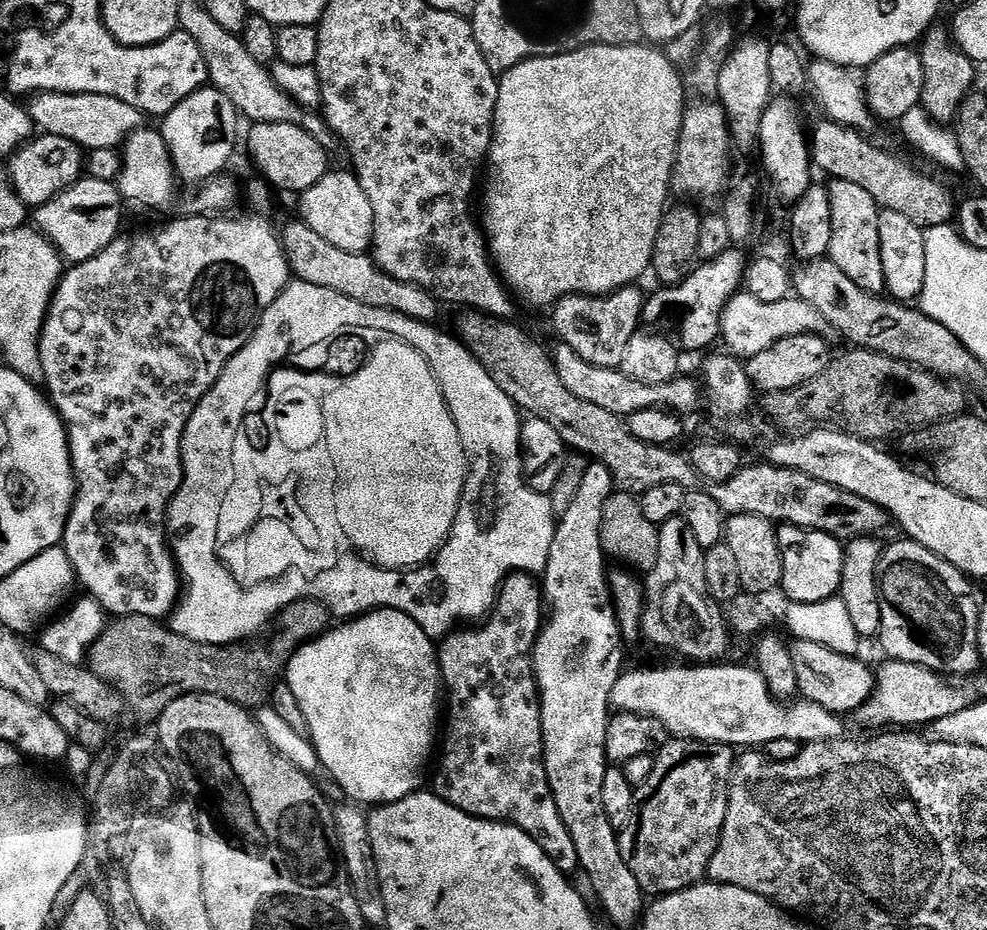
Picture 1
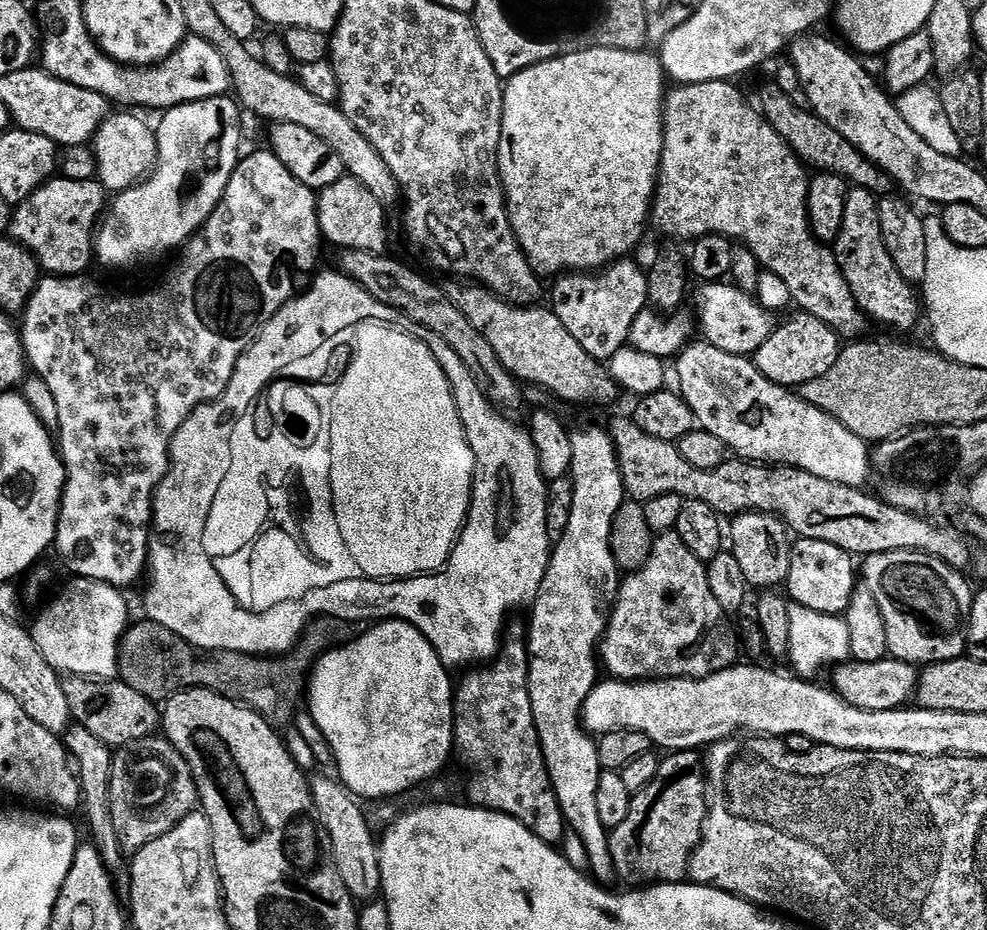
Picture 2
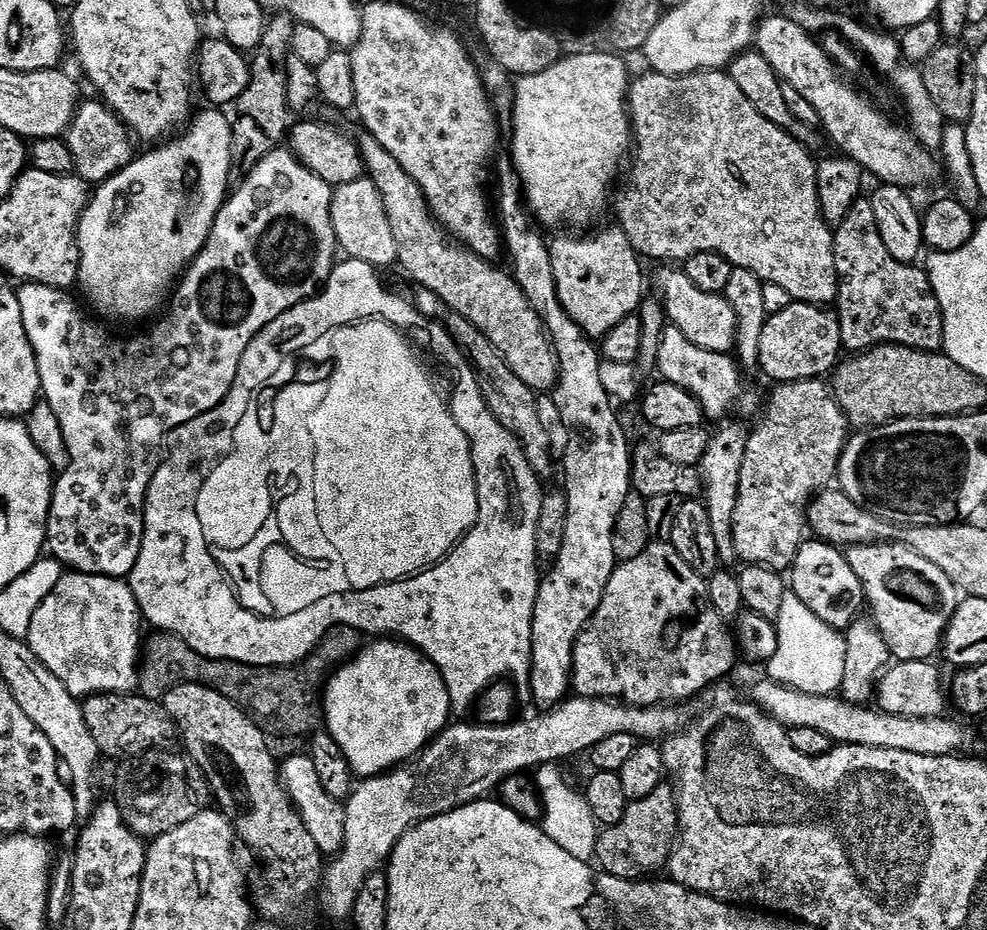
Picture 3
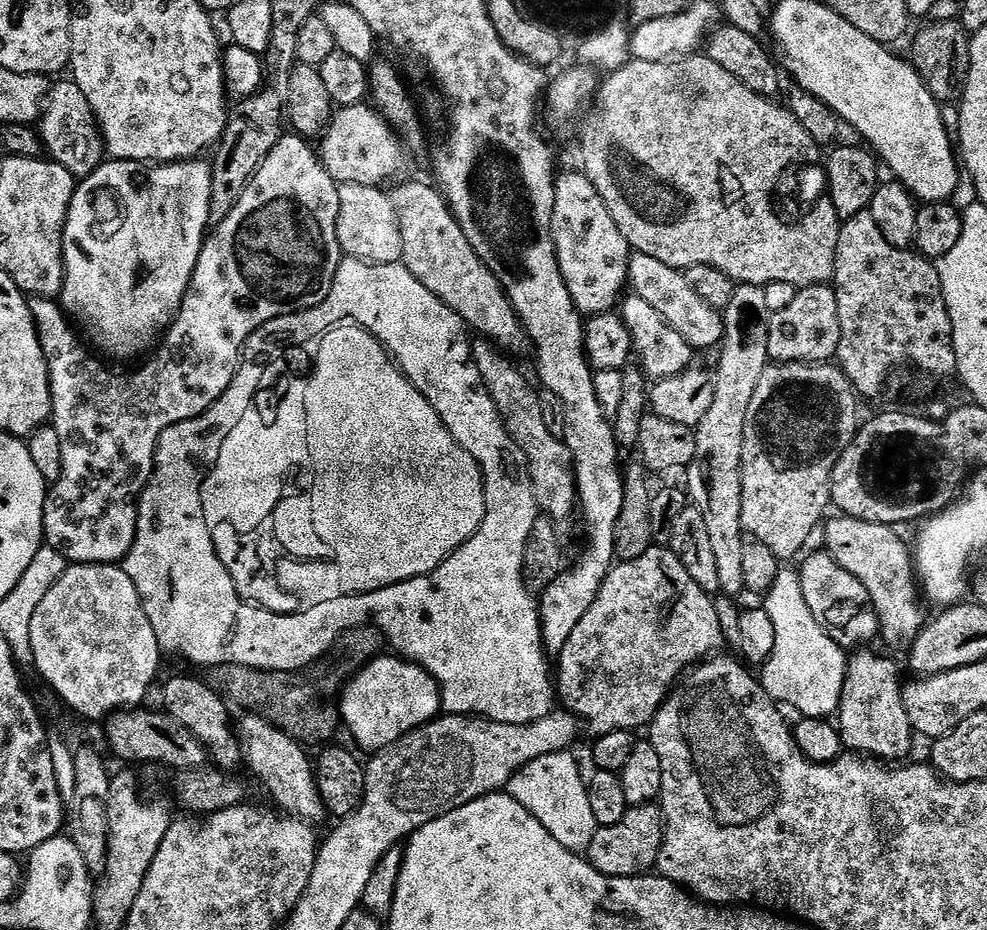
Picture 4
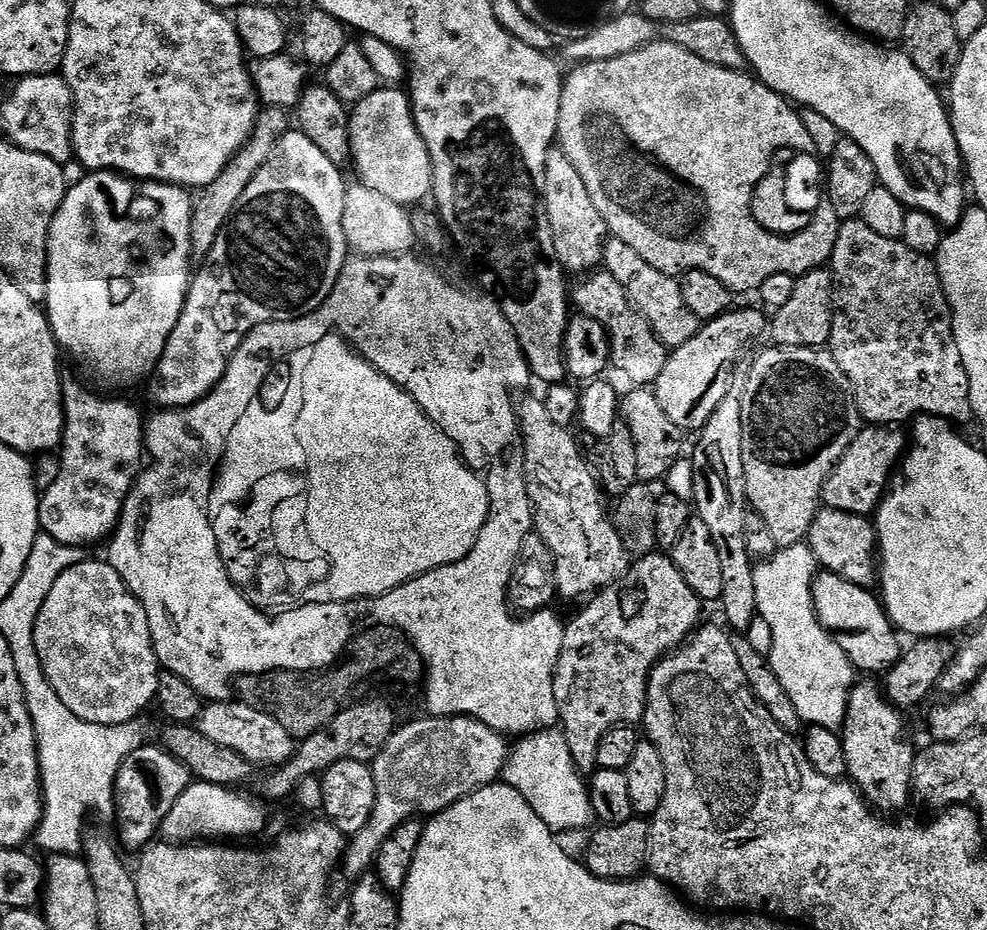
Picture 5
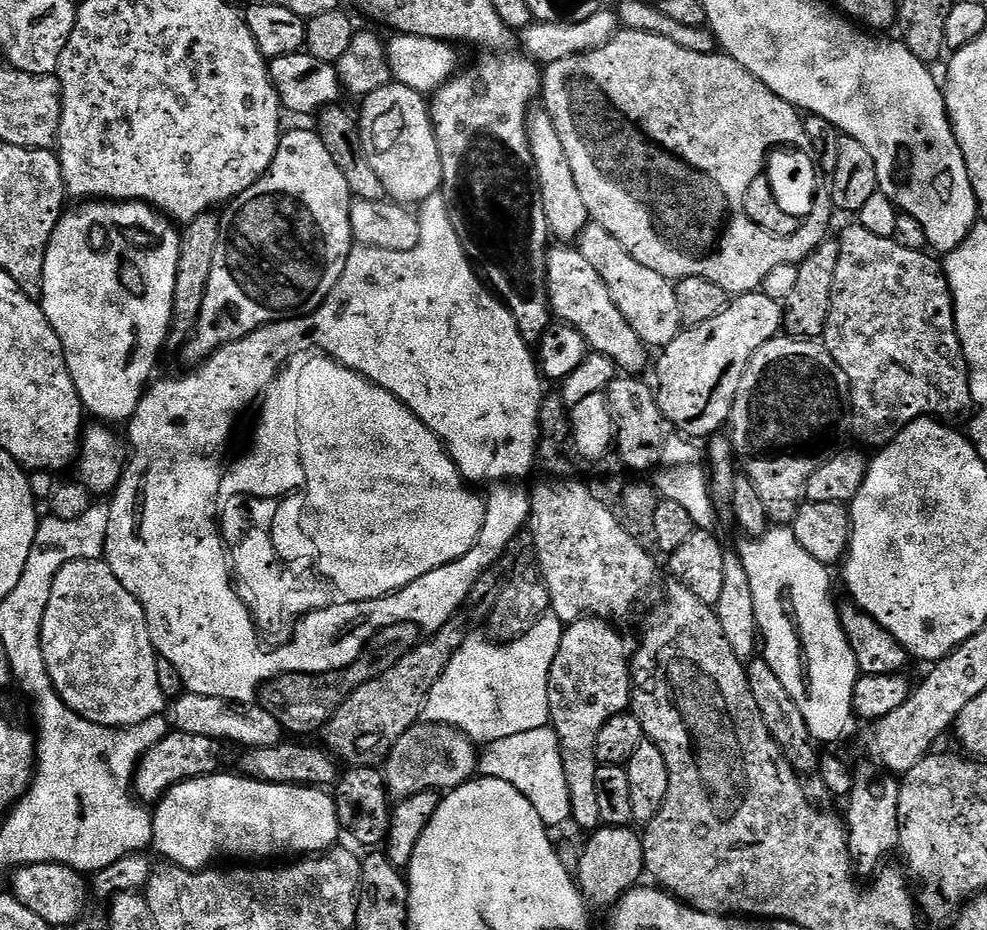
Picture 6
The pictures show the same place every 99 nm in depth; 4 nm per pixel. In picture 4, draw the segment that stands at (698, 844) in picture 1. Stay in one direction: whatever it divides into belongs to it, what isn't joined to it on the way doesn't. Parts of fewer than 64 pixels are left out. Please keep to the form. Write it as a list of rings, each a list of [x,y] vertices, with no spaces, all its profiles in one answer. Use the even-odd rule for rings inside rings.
[[[656,804],[629,807],[618,826],[599,827],[590,842],[586,859],[607,876],[642,876],[656,868],[660,847],[664,841],[664,814]]]

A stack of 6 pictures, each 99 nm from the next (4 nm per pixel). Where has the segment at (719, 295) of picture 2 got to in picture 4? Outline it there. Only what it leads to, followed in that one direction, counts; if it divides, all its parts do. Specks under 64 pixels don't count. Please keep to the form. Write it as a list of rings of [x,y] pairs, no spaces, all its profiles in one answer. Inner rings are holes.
[[[632,252],[628,258],[628,282],[631,291],[644,301],[650,302],[658,314],[671,328],[678,330],[682,338],[693,350],[700,348],[715,349],[720,341],[724,339],[724,317],[721,313],[714,311],[686,282],[683,271],[678,268],[666,266],[666,262],[658,262],[658,258],[650,258],[650,254]]]

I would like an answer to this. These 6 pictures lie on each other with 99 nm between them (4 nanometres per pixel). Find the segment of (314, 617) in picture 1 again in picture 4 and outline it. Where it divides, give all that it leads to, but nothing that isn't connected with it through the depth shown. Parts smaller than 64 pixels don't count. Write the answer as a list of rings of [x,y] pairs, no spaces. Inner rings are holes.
[[[357,627],[350,629],[349,632],[343,632],[336,639],[336,645],[324,655],[323,660],[316,660],[306,668],[299,668],[293,672],[267,672],[264,668],[251,668],[241,664],[223,664],[207,673],[206,682],[224,699],[225,704],[233,709],[241,708],[239,710],[241,713],[257,716],[270,722],[300,744],[324,746],[331,741],[328,739],[335,734],[336,727],[339,729],[342,724],[337,701],[333,698],[339,697],[340,693],[344,691],[344,685],[356,673],[361,672],[370,661],[381,655],[385,648],[385,638],[377,628]]]

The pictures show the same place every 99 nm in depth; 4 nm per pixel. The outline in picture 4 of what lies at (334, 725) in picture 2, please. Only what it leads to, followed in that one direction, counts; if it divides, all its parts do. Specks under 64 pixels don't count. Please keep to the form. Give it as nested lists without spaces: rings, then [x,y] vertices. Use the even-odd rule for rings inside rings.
[[[381,654],[356,673],[338,697],[340,719],[356,739],[357,749],[365,748],[368,754],[382,751],[386,746],[398,742],[423,724],[441,715],[440,685],[428,671],[399,655]]]

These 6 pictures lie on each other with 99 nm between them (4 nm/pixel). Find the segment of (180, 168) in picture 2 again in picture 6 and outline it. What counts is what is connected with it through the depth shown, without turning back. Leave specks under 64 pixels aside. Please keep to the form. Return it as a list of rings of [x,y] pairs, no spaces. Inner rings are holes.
[[[99,198],[80,202],[77,208],[69,207],[61,215],[54,234],[46,250],[44,263],[44,291],[42,307],[50,326],[58,334],[62,342],[62,350],[66,354],[66,366],[70,370],[70,378],[74,378],[74,386],[78,390],[78,398],[84,404],[85,413],[89,417],[109,425],[119,425],[131,420],[134,410],[138,410],[138,402],[144,397],[152,371],[160,360],[160,351],[165,351],[168,342],[168,331],[172,328],[172,311],[174,310],[174,278],[178,278],[178,250],[180,249],[180,232],[177,225],[165,216],[159,208],[152,207],[142,200],[101,200]]]

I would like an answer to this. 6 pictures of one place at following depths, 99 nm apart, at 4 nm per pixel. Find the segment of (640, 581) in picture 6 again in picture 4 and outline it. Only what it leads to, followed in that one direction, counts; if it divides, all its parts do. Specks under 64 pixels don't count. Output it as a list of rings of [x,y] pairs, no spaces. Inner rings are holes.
[[[473,339],[472,361],[478,366],[478,374],[490,398],[494,398],[494,406],[498,406],[498,414],[504,419],[506,430],[518,442],[522,454],[528,460],[528,473],[532,479],[537,509],[549,520],[563,522],[578,512],[576,472],[572,468],[572,455],[563,439],[550,434],[546,427],[537,385],[531,379],[528,381],[508,360],[511,359],[499,351],[492,341]]]

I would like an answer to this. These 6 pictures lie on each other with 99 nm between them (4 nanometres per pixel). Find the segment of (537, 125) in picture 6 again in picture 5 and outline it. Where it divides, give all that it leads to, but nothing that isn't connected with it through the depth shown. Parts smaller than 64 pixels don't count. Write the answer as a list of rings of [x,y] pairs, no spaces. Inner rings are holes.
[[[554,150],[548,156],[548,162],[546,164],[546,206],[548,207],[548,217],[550,218],[550,234],[554,238],[554,250],[565,269],[569,273],[584,272],[580,274],[588,274],[593,270],[599,269],[604,263],[604,245],[609,239],[610,233],[606,222],[602,218],[602,214],[598,212],[598,206],[594,206],[594,198],[590,198],[590,190],[586,190],[586,182],[582,182],[582,174],[578,174],[578,170],[574,170],[574,162],[570,162],[570,158],[566,158],[566,154],[562,150]]]

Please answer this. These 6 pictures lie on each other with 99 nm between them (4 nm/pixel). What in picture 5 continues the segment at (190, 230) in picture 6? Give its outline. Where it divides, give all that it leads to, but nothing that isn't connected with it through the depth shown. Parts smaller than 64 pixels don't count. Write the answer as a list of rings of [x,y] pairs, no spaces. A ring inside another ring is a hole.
[[[265,107],[256,120],[250,138],[242,146],[242,150],[238,150],[238,154],[228,163],[226,170],[208,188],[203,189],[202,194],[195,197],[191,230],[193,257],[203,258],[210,254],[210,250],[214,250],[214,242],[218,242],[218,234],[222,234],[228,219],[235,214],[242,194],[246,194],[246,186],[254,182],[258,170],[266,166],[270,154],[274,154],[280,139],[290,131],[288,116],[289,113],[283,108]]]

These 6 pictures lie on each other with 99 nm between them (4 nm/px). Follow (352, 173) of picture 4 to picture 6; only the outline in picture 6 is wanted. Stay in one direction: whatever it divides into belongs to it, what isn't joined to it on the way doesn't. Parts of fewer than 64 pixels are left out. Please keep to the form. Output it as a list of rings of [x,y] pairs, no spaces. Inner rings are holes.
[[[390,83],[382,86],[382,90],[374,90],[374,94],[363,97],[361,108],[358,108],[362,146],[366,150],[366,158],[378,174],[385,193],[395,203],[405,206],[419,206],[426,198],[430,198],[444,186],[442,178],[442,154],[438,154],[438,138],[436,128],[432,124],[432,114],[425,93],[410,90],[410,86]]]

